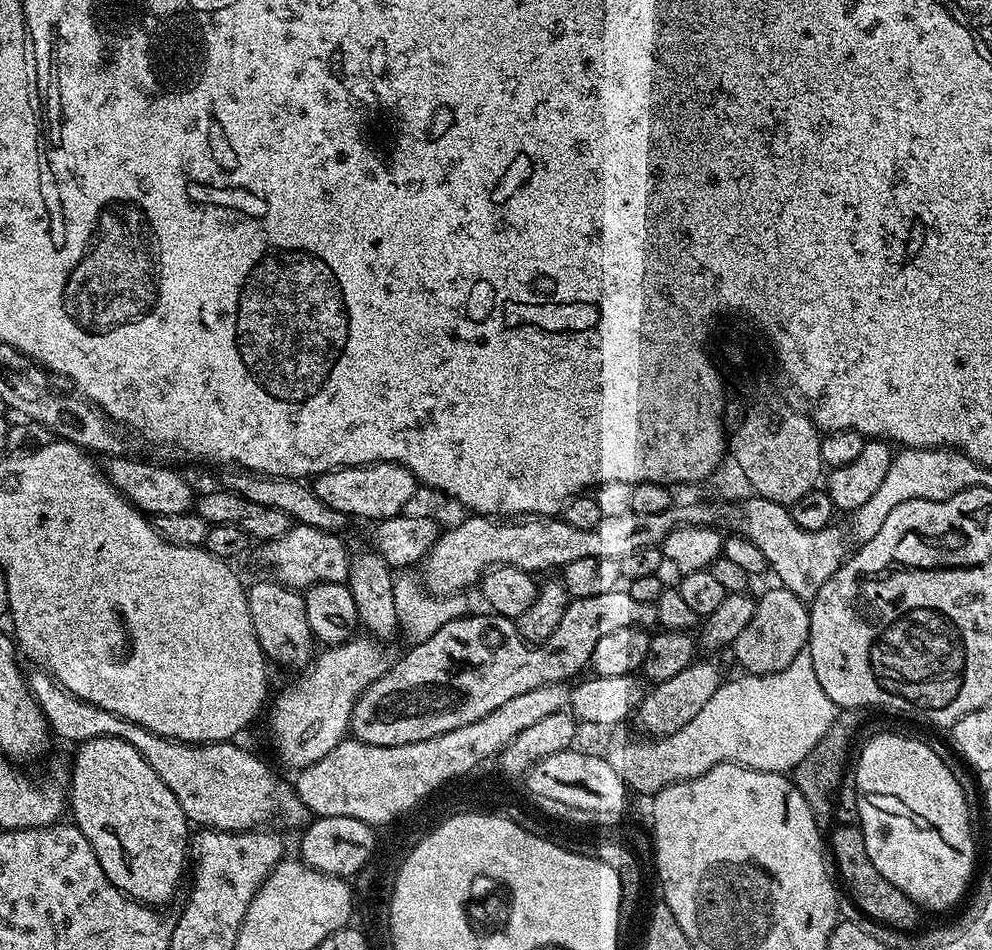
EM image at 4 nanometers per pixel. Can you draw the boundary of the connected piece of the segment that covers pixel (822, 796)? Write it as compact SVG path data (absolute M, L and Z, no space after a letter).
M839 709L834 722L826 734L819 739L818 745L814 746L813 750L810 750L810 753L806 754L792 771L793 784L810 806L815 824L821 830L827 829L833 823L831 820L834 820L836 796L840 792L841 780L848 770L846 762L850 746L860 722L864 721L866 716L868 714L865 709Z

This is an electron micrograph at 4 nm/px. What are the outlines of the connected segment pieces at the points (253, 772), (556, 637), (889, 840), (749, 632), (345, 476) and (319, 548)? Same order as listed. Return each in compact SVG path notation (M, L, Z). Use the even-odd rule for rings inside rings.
M32 670L26 679L28 689L34 694L42 714L48 719L53 737L73 740L79 746L90 738L122 738L150 762L154 774L166 782L170 794L178 798L182 814L193 825L200 828L215 829L218 832L249 832L268 826L273 820L284 828L300 830L309 823L308 808L298 798L295 787L274 776L268 764L259 760L252 752L239 748L236 742L217 742L214 744L184 744L181 740L171 740L154 734L121 716L102 710L102 706L85 704L74 694L62 687L49 672Z
M617 590L610 594L594 594L590 598L582 598L581 600L573 599L562 614L562 622L558 622L558 630L554 630L554 634L550 634L550 638L545 640L543 644L528 644L525 642L518 634L515 619L495 614L487 615L475 616L475 614L469 614L460 616L454 622L446 622L446 626L442 626L442 630L438 630L438 634L426 638L426 642L412 644L409 647L409 652L401 660L399 657L392 667L389 668L388 672L382 674L382 678L378 678L370 686L366 686L366 690L358 698L358 702L352 704L351 735L370 746L406 746L410 742L422 742L426 738L434 738L438 734L446 734L450 730L458 730L458 726L470 726L470 722L478 722L478 718L484 718L486 714L490 714L490 710L498 710L498 706L503 706L505 702L510 702L510 698L518 698L518 694L526 694L530 690L538 690L547 684L571 681L571 676L577 675L576 677L579 677L581 675L579 672L583 668L587 669L589 667L594 654L594 646L598 643L598 638L602 638L602 634L610 634L614 630L622 630L623 628L643 628L648 630L656 624L655 604L637 602L636 599L630 598L630 594L626 590Z
M880 732L877 736L872 736L864 744L864 749L860 752L860 757L854 765L856 773L856 807L855 815L860 815L858 827L866 838L866 854L870 854L870 862L874 862L874 870L882 874L886 882L894 882L902 894L909 896L917 905L930 906L936 910L941 907L952 908L964 896L964 891L968 888L968 883L973 883L972 871L976 868L976 840L972 837L972 816L968 813L969 797L962 790L960 777L952 768L931 748L928 744L923 744L920 740L915 740L912 736L899 736L896 732Z
M775 586L769 592L759 593L754 618L746 625L746 630L738 634L734 651L736 660L745 673L753 676L774 674L778 670L786 670L800 652L805 651L810 630L808 617L809 605L783 586Z
M359 464L353 468L335 468L322 472L311 481L310 487L326 506L338 510L341 517L361 516L379 522L401 515L416 496L418 481L409 468L400 464Z
M296 524L289 527L286 534L267 541L260 556L272 567L271 575L287 588L307 590L316 584L334 582L342 584L348 578L350 548L340 541L341 537L334 532L323 532L314 526Z

